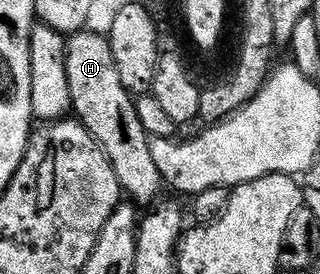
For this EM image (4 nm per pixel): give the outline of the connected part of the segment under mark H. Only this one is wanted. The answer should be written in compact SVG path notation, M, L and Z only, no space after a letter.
M81 30L71 33L64 45L64 65L66 66L66 82L70 82L71 111L75 119L80 121L86 130L98 142L98 146L106 154L110 166L120 183L120 191L133 205L151 205L161 195L162 181L158 174L158 166L154 166L154 154L150 154L148 131L138 122L138 110L133 93L122 86L122 78L118 78L118 70L114 66L114 54L110 54L107 35Z

